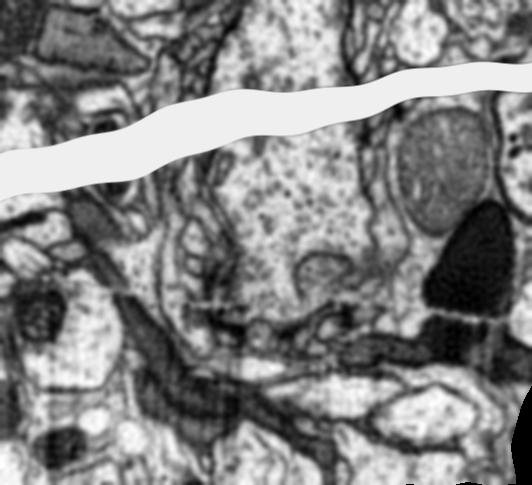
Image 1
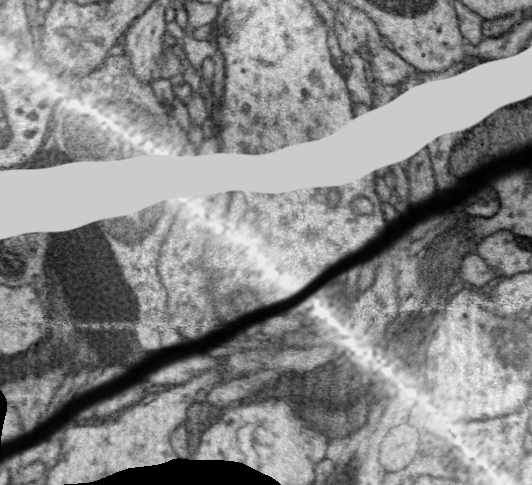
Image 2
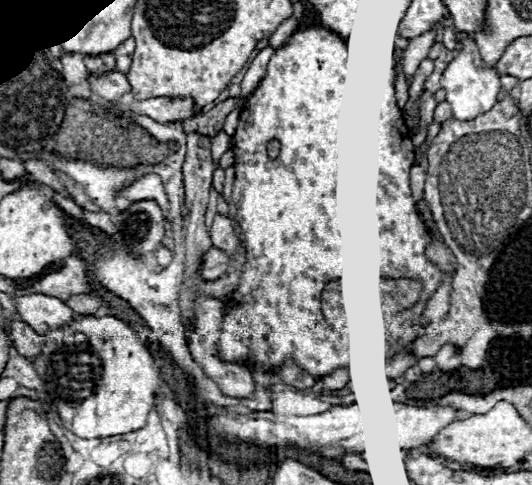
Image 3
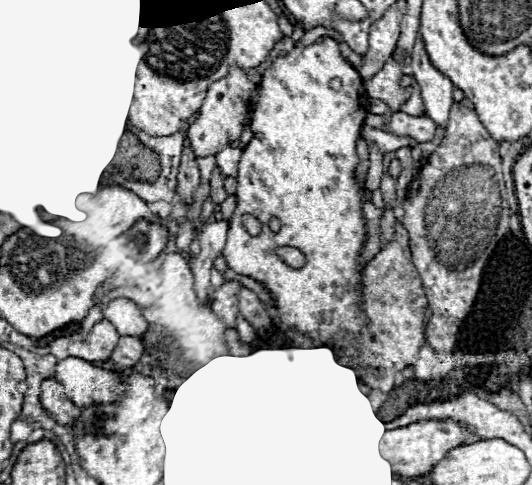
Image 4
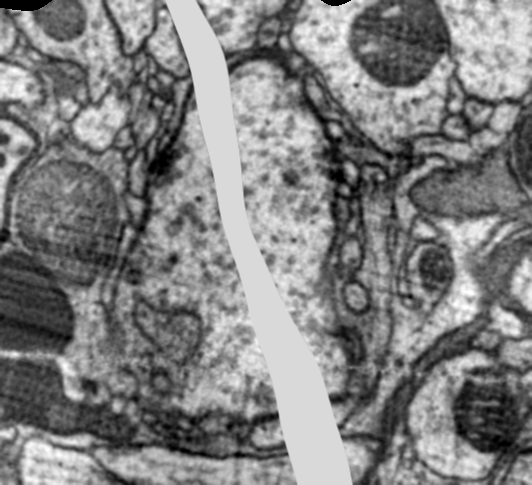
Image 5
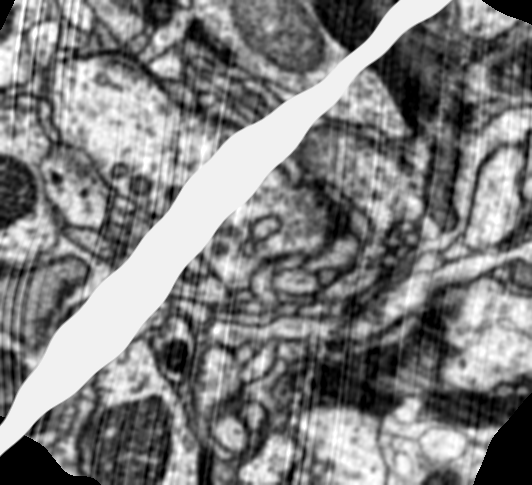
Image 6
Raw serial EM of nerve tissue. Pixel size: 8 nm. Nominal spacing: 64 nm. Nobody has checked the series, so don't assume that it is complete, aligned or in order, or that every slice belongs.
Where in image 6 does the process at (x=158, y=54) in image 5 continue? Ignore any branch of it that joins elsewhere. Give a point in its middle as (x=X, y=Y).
(x=73, y=3)

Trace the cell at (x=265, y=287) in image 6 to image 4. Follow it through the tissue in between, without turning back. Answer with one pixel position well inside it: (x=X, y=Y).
(x=225, y=303)

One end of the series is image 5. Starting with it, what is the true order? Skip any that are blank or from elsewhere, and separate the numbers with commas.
5, 3, 1, 2, 4, 6

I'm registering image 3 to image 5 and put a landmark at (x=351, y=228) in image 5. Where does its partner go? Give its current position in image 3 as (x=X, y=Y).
(x=219, y=193)

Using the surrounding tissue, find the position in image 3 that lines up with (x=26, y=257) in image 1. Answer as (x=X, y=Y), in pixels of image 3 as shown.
(x=53, y=316)

